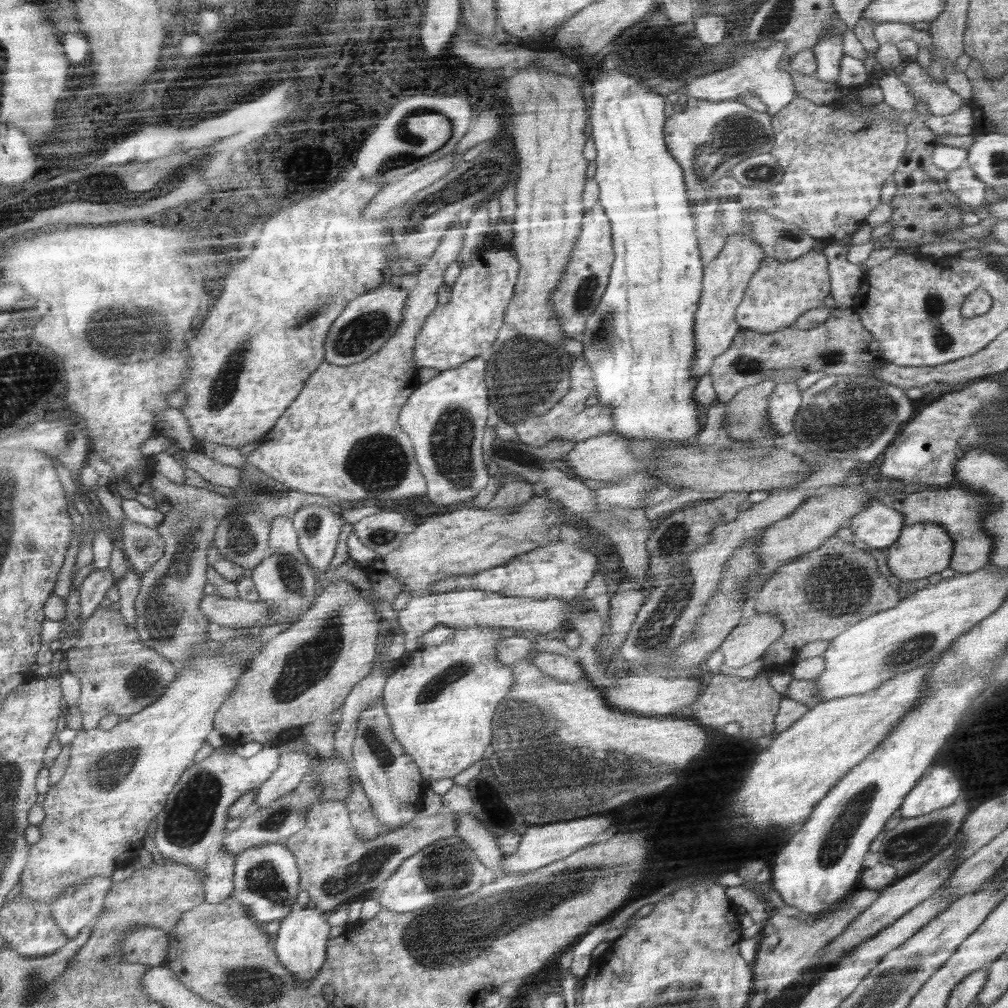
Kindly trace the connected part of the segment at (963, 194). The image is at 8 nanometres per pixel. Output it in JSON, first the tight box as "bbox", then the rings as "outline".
{"bbox":[947,166,990,210],"outline":[[[967,166],[947,172],[948,190],[959,201],[980,210],[988,201],[990,191],[986,184],[979,180]]]}

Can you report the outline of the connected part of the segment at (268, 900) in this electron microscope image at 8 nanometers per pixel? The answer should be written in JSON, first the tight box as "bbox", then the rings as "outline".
{"bbox":[235,843,300,923],"outline":[[[266,843],[246,849],[236,857],[235,898],[249,908],[258,923],[282,920],[295,909],[300,894],[300,872],[295,855],[282,843]]]}

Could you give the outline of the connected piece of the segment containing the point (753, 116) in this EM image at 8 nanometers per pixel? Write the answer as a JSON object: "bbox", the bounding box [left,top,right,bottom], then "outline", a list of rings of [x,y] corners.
{"bbox":[667,97,775,207],"outline":[[[694,97],[681,102],[674,114],[668,117],[667,148],[683,166],[692,207],[695,203],[714,201],[718,181],[727,176],[736,164],[772,151],[775,133],[772,131],[771,117],[768,113],[743,106],[741,102],[721,104]]]}

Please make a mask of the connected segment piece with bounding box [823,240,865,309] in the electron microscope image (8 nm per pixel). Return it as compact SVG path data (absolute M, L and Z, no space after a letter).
M835 240L823 251L827 260L831 262L832 296L842 309L848 309L853 304L865 276L860 265L848 262L846 253L850 247L851 244L845 246Z

